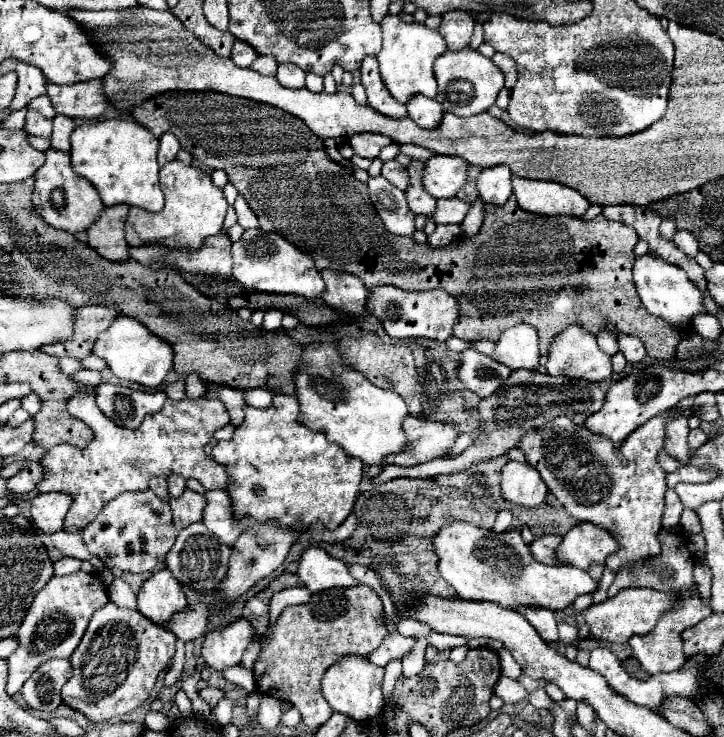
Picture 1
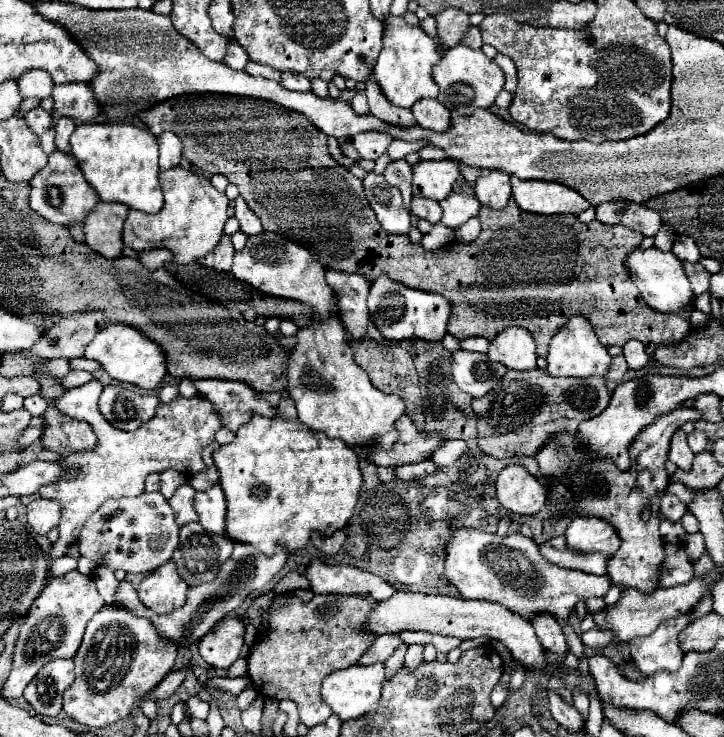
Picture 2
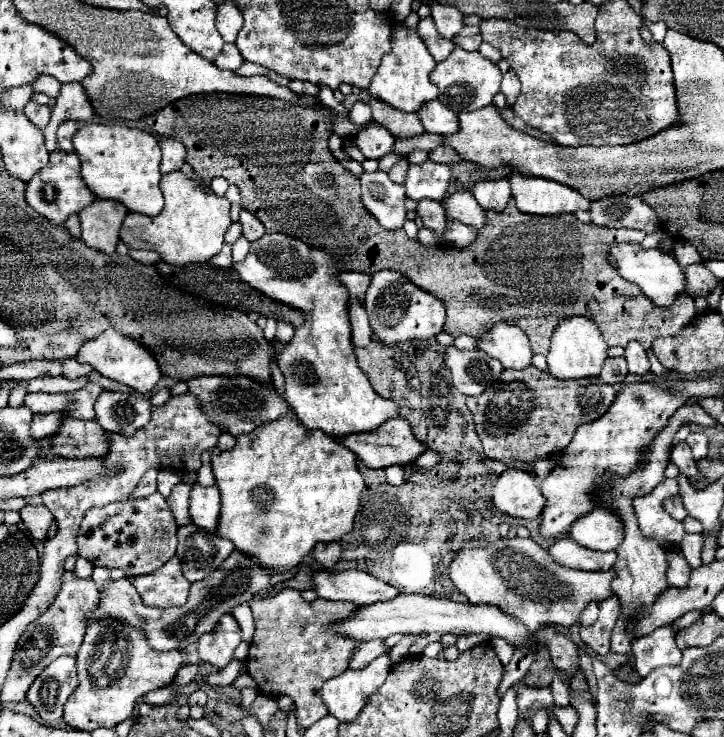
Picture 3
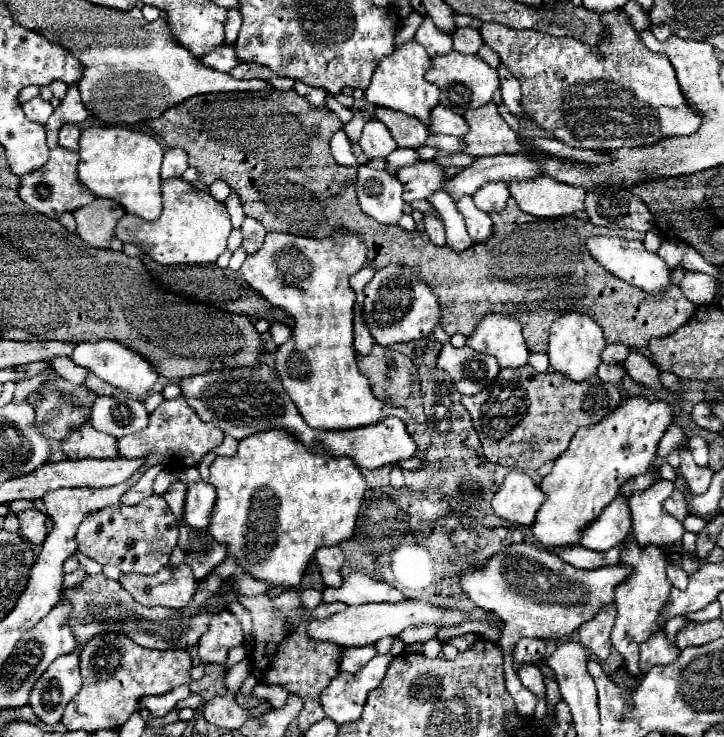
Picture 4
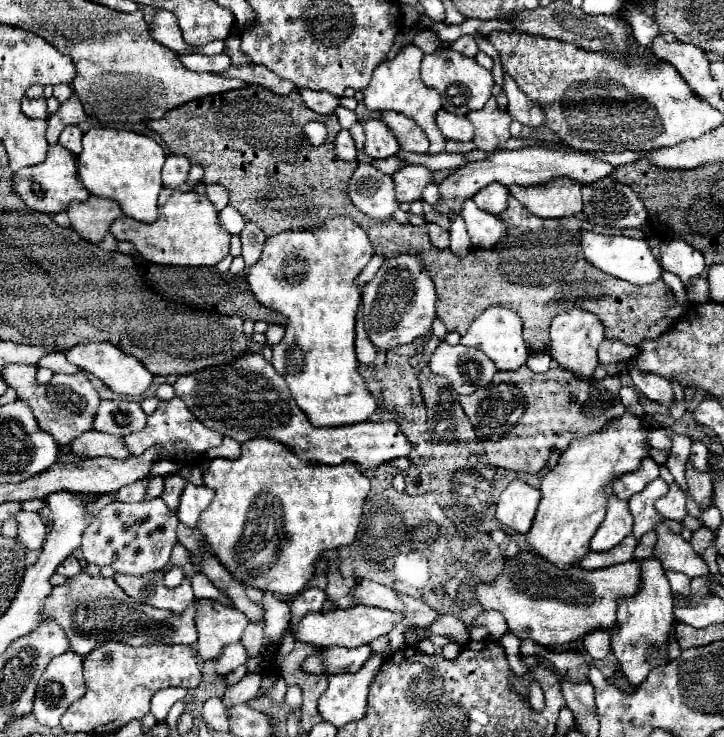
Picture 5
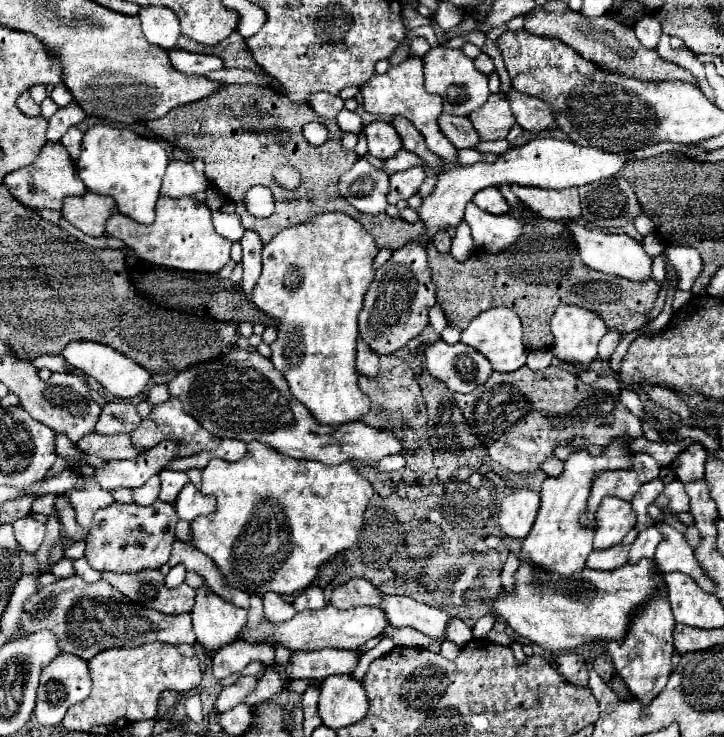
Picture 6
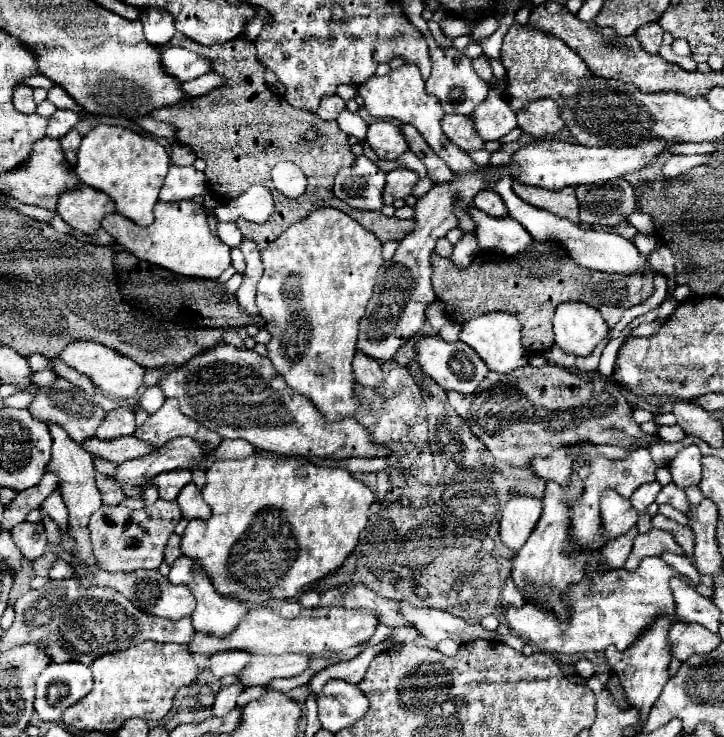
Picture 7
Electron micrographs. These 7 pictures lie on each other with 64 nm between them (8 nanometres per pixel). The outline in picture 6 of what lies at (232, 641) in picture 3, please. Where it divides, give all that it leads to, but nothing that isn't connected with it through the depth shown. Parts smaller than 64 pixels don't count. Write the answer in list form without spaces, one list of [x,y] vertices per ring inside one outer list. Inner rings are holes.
[[[200,588],[196,590],[192,622],[202,650],[214,654],[240,636],[246,626],[246,610],[222,600],[208,588]]]

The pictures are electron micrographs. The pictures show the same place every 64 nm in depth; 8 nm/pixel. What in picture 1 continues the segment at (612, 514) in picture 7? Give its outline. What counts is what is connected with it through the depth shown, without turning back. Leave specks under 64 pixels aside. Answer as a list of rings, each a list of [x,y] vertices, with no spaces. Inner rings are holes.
[[[580,522],[566,536],[562,536],[562,544],[556,548],[556,556],[564,566],[588,570],[594,564],[604,566],[606,556],[614,550],[616,542],[612,536],[608,536],[608,532],[596,528],[592,522]]]

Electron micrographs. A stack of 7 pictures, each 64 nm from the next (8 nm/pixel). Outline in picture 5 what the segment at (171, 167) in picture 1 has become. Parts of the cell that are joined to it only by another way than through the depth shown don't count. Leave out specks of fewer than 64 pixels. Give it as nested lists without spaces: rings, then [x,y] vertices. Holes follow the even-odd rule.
[[[162,186],[158,210],[158,220],[152,224],[120,216],[110,228],[112,236],[132,242],[148,262],[166,266],[216,266],[228,254],[230,234],[220,226],[218,210],[204,194]]]

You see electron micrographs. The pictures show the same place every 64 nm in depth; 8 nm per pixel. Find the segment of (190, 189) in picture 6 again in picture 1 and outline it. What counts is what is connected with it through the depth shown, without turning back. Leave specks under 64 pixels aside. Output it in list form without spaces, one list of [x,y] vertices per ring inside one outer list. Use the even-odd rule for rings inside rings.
[[[162,134],[160,136],[160,152],[158,152],[158,164],[164,166],[166,162],[176,158],[176,152],[180,150],[180,142],[174,134]]]

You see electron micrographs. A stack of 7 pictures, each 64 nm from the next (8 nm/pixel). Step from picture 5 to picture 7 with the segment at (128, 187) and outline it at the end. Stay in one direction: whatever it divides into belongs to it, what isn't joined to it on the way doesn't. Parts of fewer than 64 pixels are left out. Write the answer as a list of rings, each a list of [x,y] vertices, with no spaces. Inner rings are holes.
[[[98,124],[84,138],[78,148],[76,176],[90,188],[108,194],[116,202],[116,212],[140,226],[154,222],[154,204],[168,172],[168,152],[152,138],[140,136],[122,126]]]

